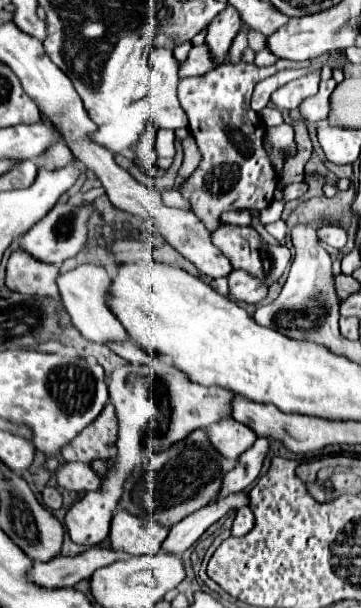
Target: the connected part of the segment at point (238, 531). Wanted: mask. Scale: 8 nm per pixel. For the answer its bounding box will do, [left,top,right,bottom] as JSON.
[231,506,255,536]

